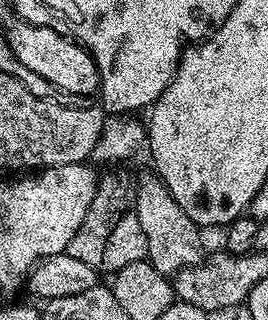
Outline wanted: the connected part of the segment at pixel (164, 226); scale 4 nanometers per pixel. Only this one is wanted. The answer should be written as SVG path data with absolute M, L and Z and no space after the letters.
M147 171L136 177L134 181L136 195L136 219L140 219L140 227L144 231L146 240L146 255L156 271L173 275L182 269L198 265L204 260L202 253L202 237L199 226L194 224L188 215L184 215L184 207L172 199L168 187L157 173Z

